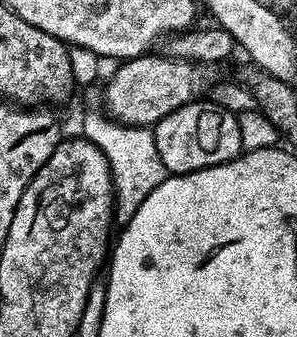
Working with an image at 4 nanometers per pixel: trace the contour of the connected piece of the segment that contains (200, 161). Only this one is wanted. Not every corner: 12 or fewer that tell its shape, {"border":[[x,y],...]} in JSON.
{"border":[[212,101],[152,130],[172,175],[243,154],[238,116]]}

